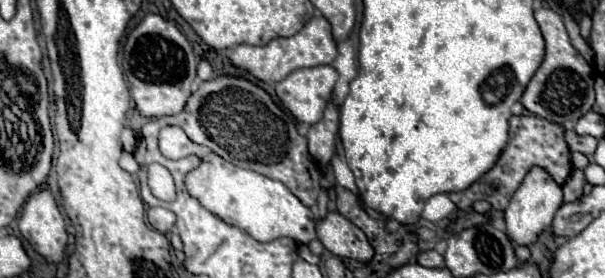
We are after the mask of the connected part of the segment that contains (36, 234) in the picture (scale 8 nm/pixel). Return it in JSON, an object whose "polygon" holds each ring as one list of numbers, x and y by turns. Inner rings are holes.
{"polygon":[[35,189,29,193,23,213,19,217,19,231,33,243,35,251,49,261,61,261,67,245,67,231,63,215,57,207,55,195,49,189]]}

